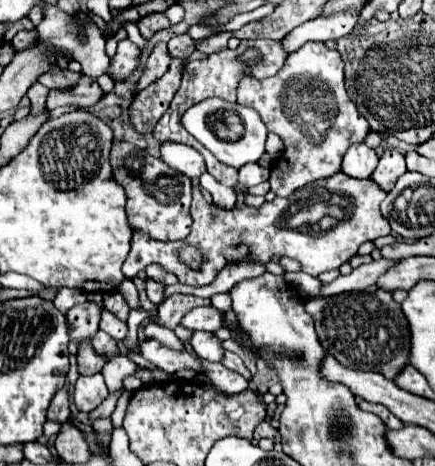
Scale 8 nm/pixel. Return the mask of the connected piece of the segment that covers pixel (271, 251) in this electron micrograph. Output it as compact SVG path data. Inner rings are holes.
M336 173L334 177L328 177L298 189L290 197L276 197L274 201L264 203L262 207L242 205L238 209L226 211L206 201L202 197L200 185L194 183L192 185L194 223L192 223L190 235L184 241L164 243L164 241L152 239L144 231L134 231L132 251L130 251L130 257L124 261L122 273L126 279L134 279L148 265L156 263L166 273L176 275L180 283L210 285L226 265L240 263L244 259L250 259L254 263L268 263L272 261L272 257L292 257L302 263L302 269L306 273L316 277L324 271L338 269L358 251L362 243L374 241L382 235L390 235L390 225L380 213L380 203L384 197L386 193L382 193L382 189L378 189L378 185L374 185L372 179L352 179L352 177L346 177L344 173ZM292 205L300 207L296 215L290 213ZM284 213L288 215L286 227L282 223ZM322 229L326 231L322 233ZM186 243L198 245L202 249L206 257L206 265L202 265L202 273L194 273L192 269L186 269L186 265L178 261L176 251Z

